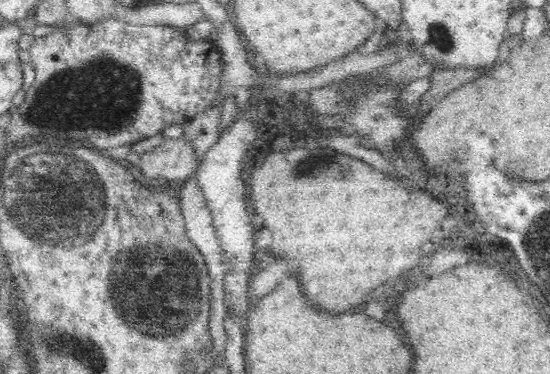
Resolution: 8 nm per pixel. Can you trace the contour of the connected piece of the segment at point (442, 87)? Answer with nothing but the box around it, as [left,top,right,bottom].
[418,67,471,111]

